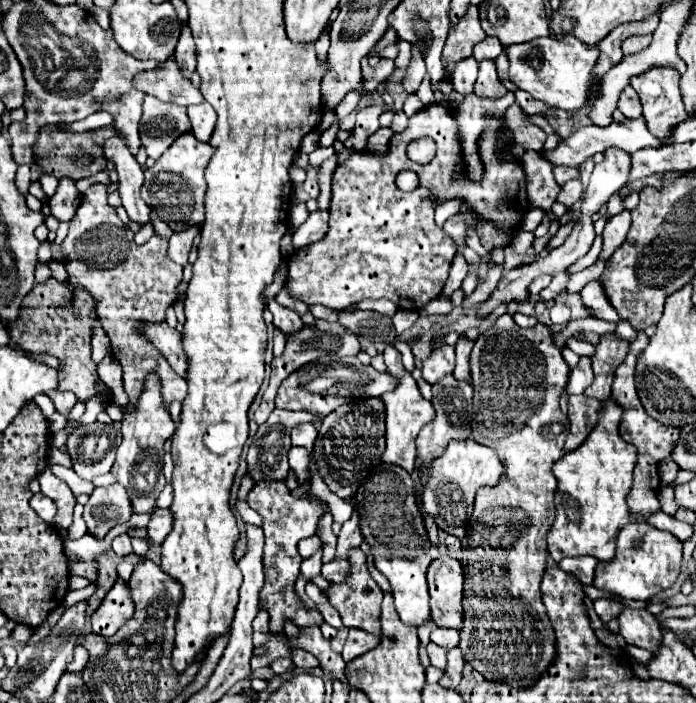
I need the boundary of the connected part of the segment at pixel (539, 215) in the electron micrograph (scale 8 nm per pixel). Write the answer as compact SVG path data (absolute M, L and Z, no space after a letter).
M528 208L528 212L526 212L526 216L524 216L520 228L532 232L532 230L542 222L544 216L546 216L546 210L542 210L542 208Z

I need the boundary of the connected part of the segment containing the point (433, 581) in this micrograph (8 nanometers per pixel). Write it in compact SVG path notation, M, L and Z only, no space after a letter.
M434 560L428 568L432 620L442 628L462 628L462 564L458 560Z

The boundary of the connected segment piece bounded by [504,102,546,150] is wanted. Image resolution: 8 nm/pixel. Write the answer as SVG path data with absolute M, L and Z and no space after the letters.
M516 102L504 112L504 126L512 130L514 142L520 144L524 150L538 150L546 140L544 130L538 128Z

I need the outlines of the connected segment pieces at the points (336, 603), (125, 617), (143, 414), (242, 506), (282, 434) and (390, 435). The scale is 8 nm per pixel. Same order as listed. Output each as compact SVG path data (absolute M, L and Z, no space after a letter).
M358 548L358 550L350 550L350 576L344 584L330 584L330 590L326 592L330 604L338 610L344 626L348 628L360 628L366 630L370 634L380 636L380 602L382 602L382 590L380 586L374 582L374 578L370 576L368 568L366 568L366 554Z
M118 578L112 590L102 600L100 608L92 614L92 632L100 636L112 636L120 626L124 626L134 614L134 602L130 598L128 584Z
M154 374L146 380L146 390L136 404L134 412L126 412L122 418L122 444L118 446L118 456L112 466L112 476L116 482L120 482L130 498L132 498L132 512L154 512L156 510L156 498L166 486L166 478L162 472L162 456L164 456L164 442L170 438L176 430L176 424L172 422L168 410L164 408L162 394L160 394L160 382Z
M236 498L236 504L234 504L234 508L236 508L236 512L242 516L242 520L244 522L250 522L250 524L256 524L256 526L260 526L262 524L262 518L244 502L244 500L240 500L240 498Z
M274 410L270 418L258 428L258 432L252 438L250 450L248 450L248 470L254 480L260 478L270 478L270 480L286 480L288 474L288 458L286 452L290 450L290 430L294 424L304 424L304 422L320 422L324 416L322 414L312 414L312 412L290 412L290 410Z
M394 346L384 348L384 364L386 364L386 372L398 380L398 386L392 392L386 392L380 396L384 402L384 408L386 408L384 410L386 412L386 450L384 450L382 460L388 464L402 466L404 470L408 470L412 474L416 468L416 444L414 444L414 440L416 440L418 432L434 418L434 408L432 408L432 402L424 400L422 394L418 392L416 380L404 368L402 356Z

